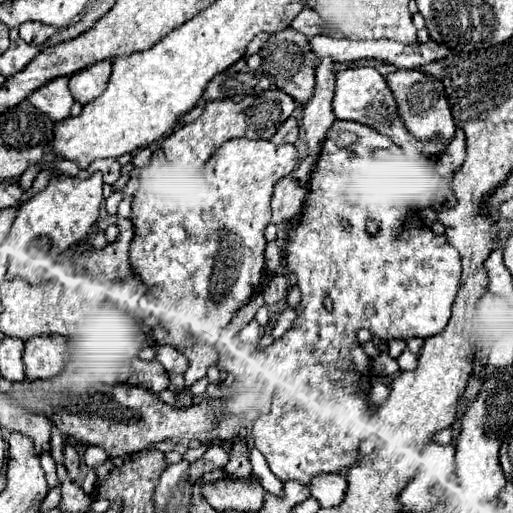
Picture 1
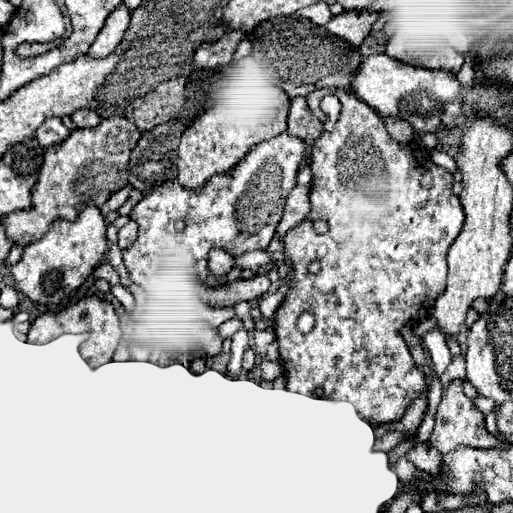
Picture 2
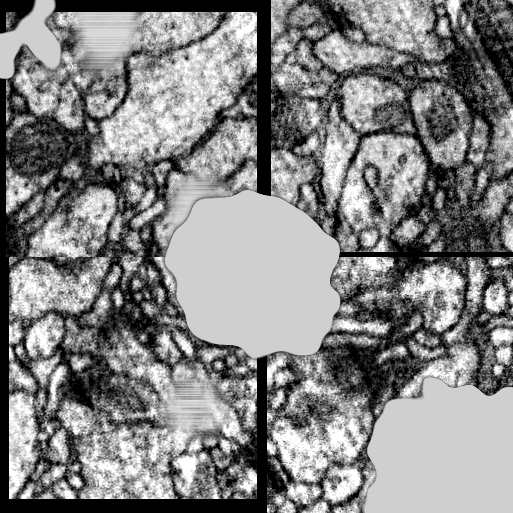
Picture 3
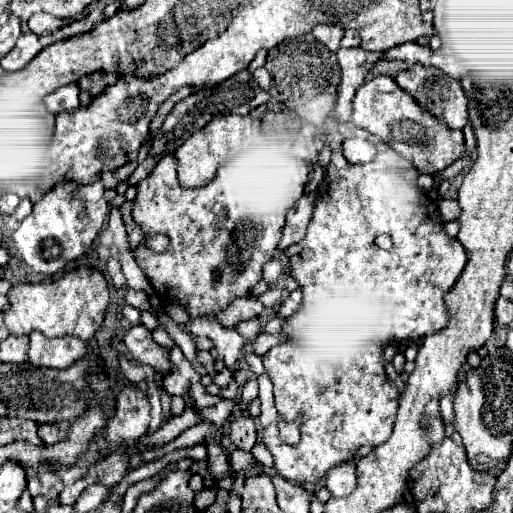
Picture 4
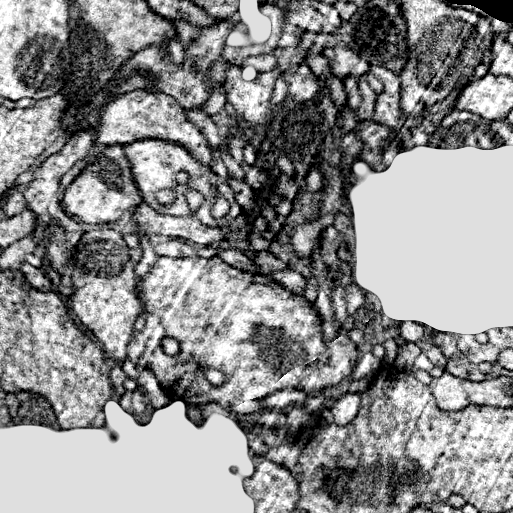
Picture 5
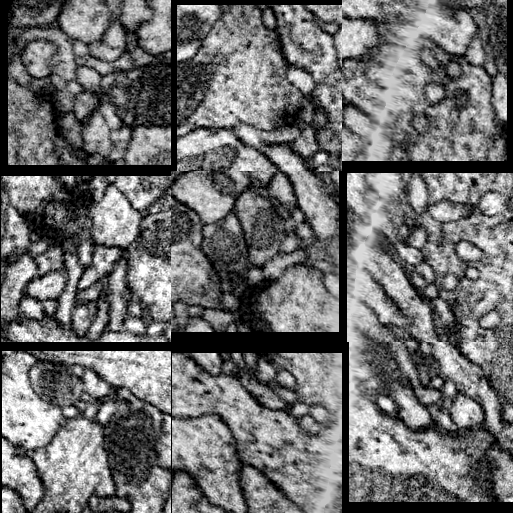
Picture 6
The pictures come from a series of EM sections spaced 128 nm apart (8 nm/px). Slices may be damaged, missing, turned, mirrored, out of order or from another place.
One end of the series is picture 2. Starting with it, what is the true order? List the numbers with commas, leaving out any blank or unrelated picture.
2, 4, 1, 3, 5, 6

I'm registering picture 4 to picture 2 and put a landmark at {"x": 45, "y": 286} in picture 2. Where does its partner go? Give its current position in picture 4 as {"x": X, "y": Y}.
{"x": 41, "y": 252}

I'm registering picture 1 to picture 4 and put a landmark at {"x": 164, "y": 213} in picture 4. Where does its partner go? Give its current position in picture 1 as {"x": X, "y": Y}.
{"x": 154, "y": 212}

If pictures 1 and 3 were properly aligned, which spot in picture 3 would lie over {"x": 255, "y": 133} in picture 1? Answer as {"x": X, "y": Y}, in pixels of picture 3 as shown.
{"x": 281, "y": 139}

